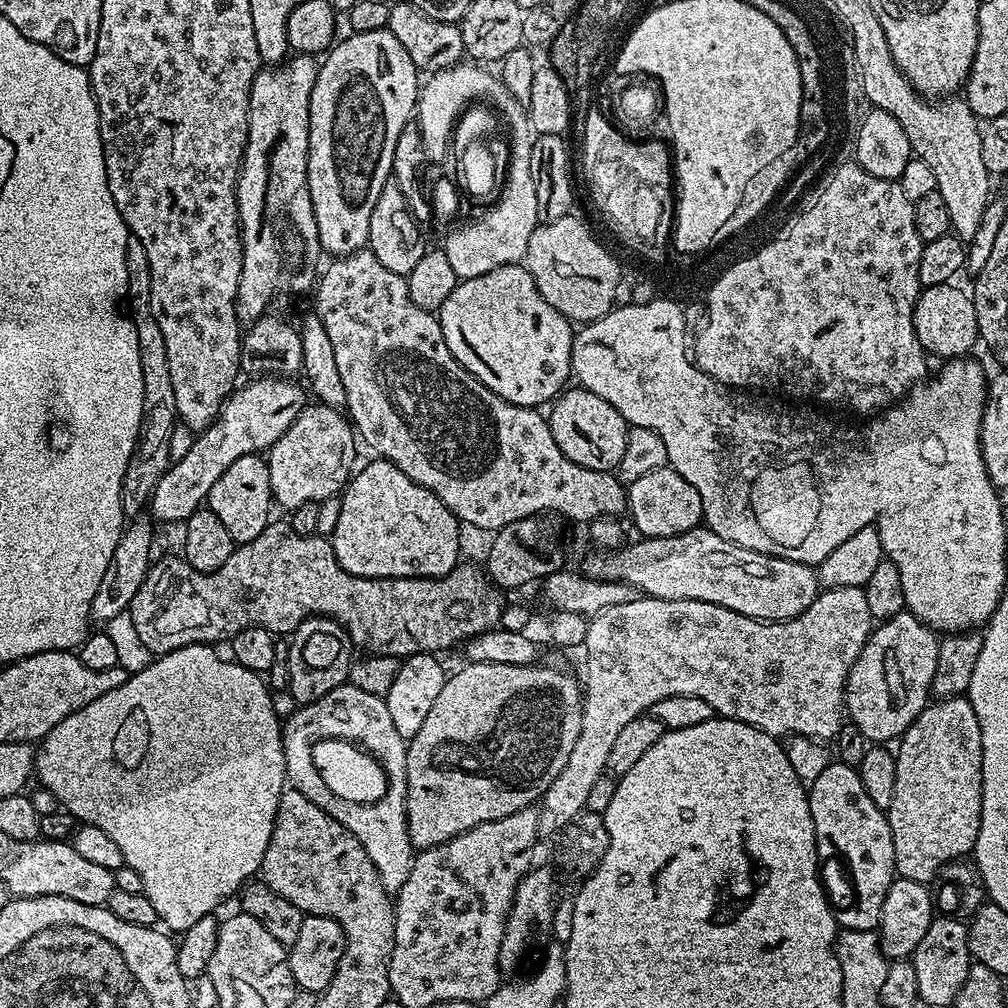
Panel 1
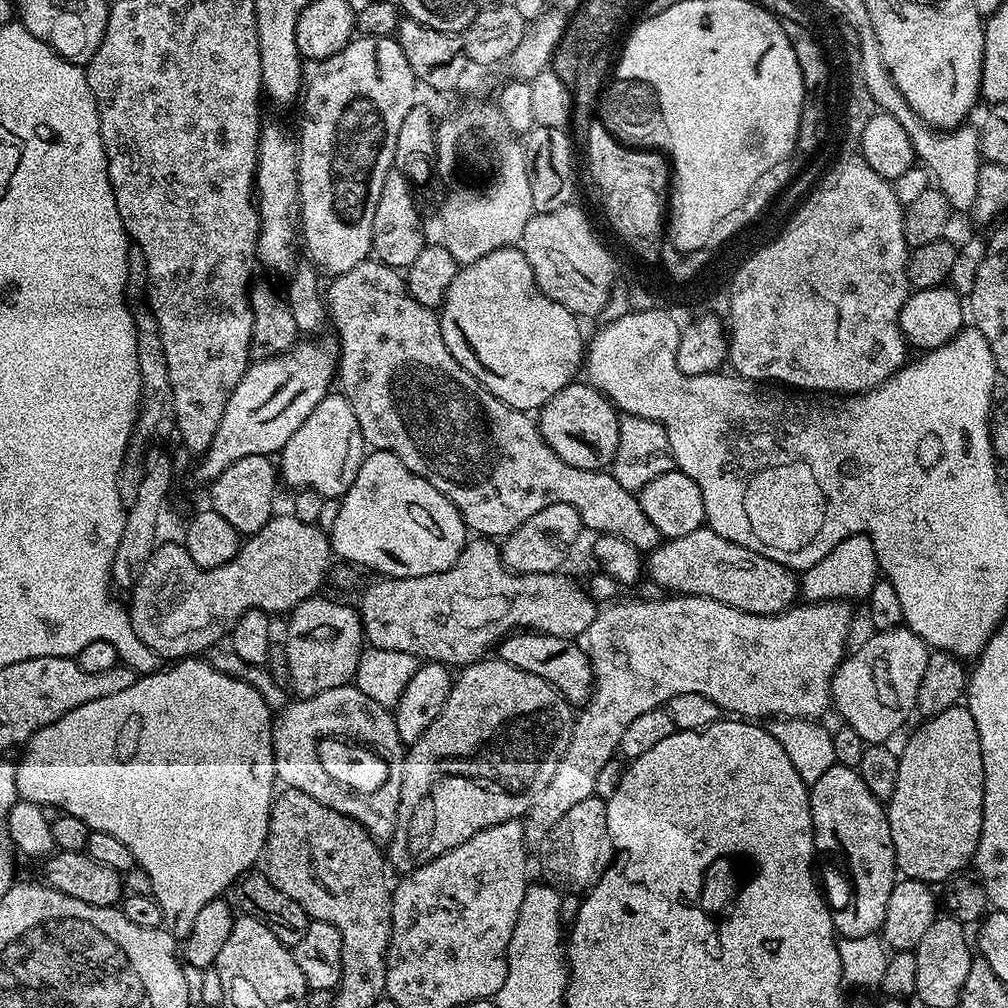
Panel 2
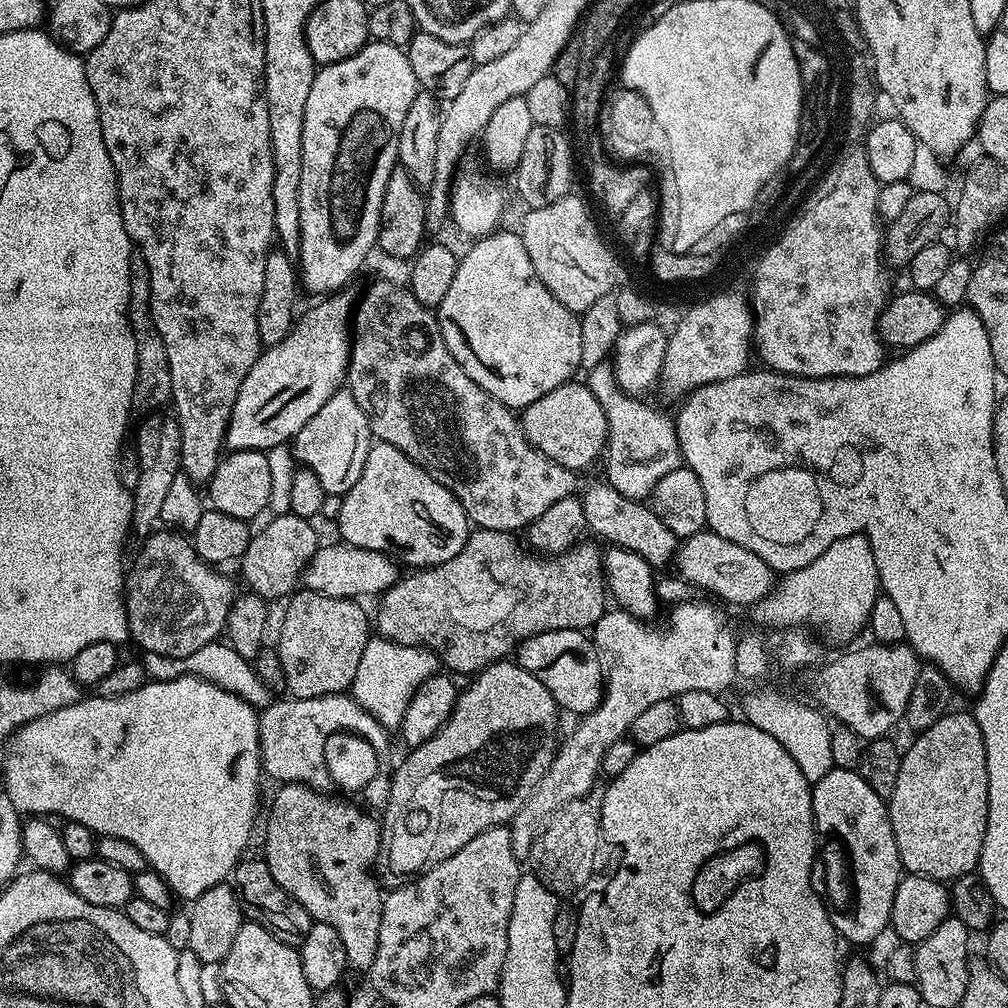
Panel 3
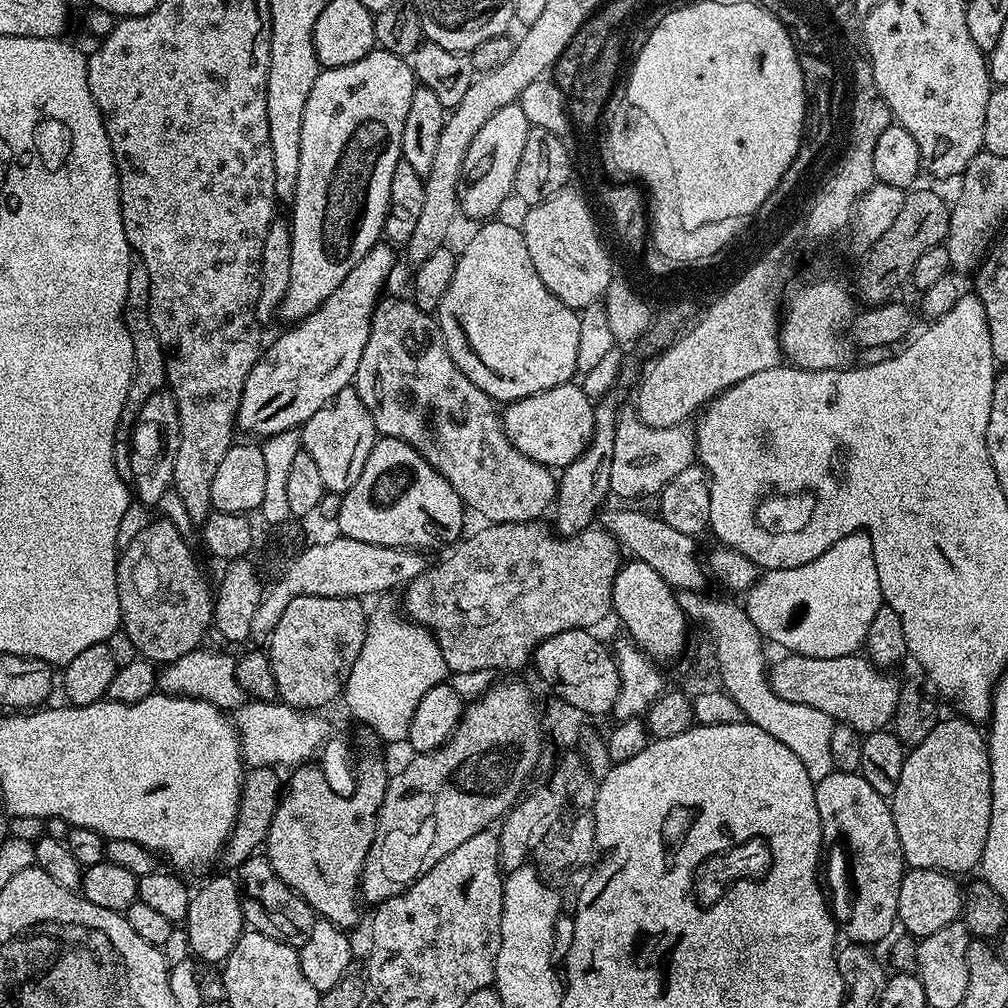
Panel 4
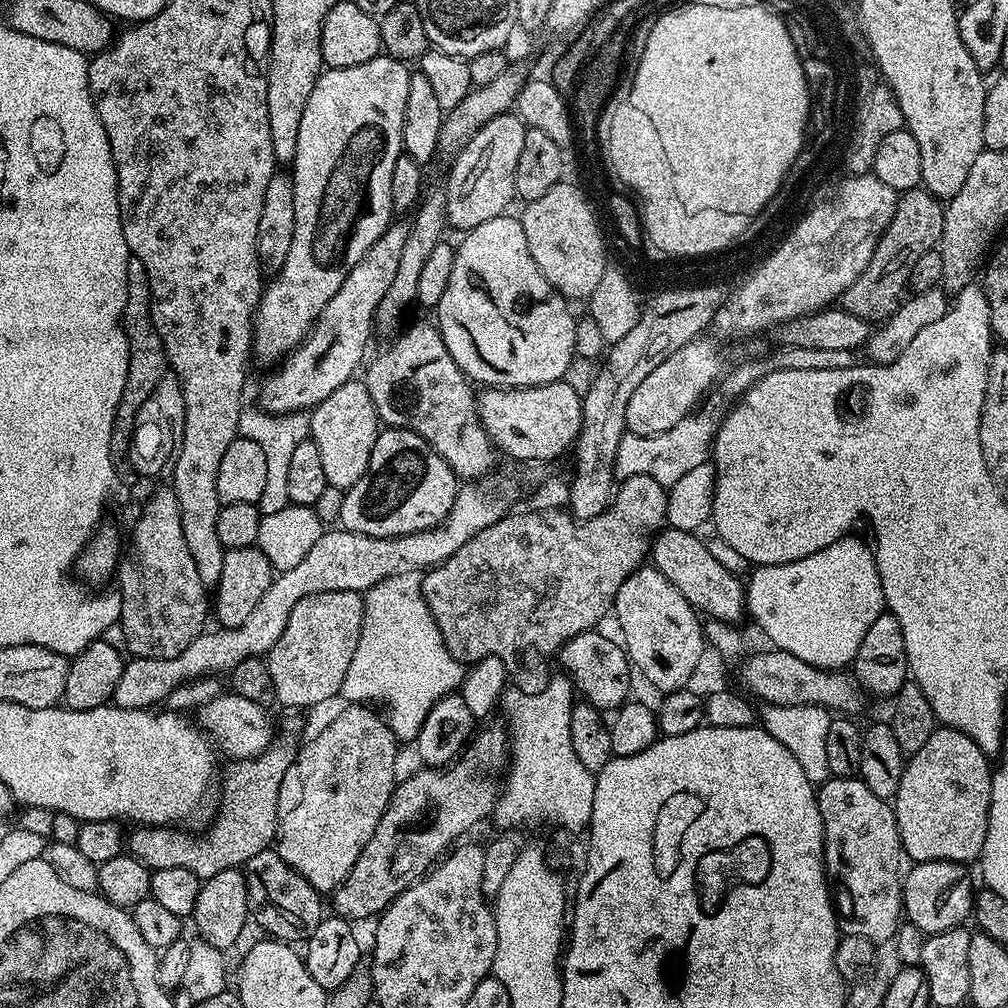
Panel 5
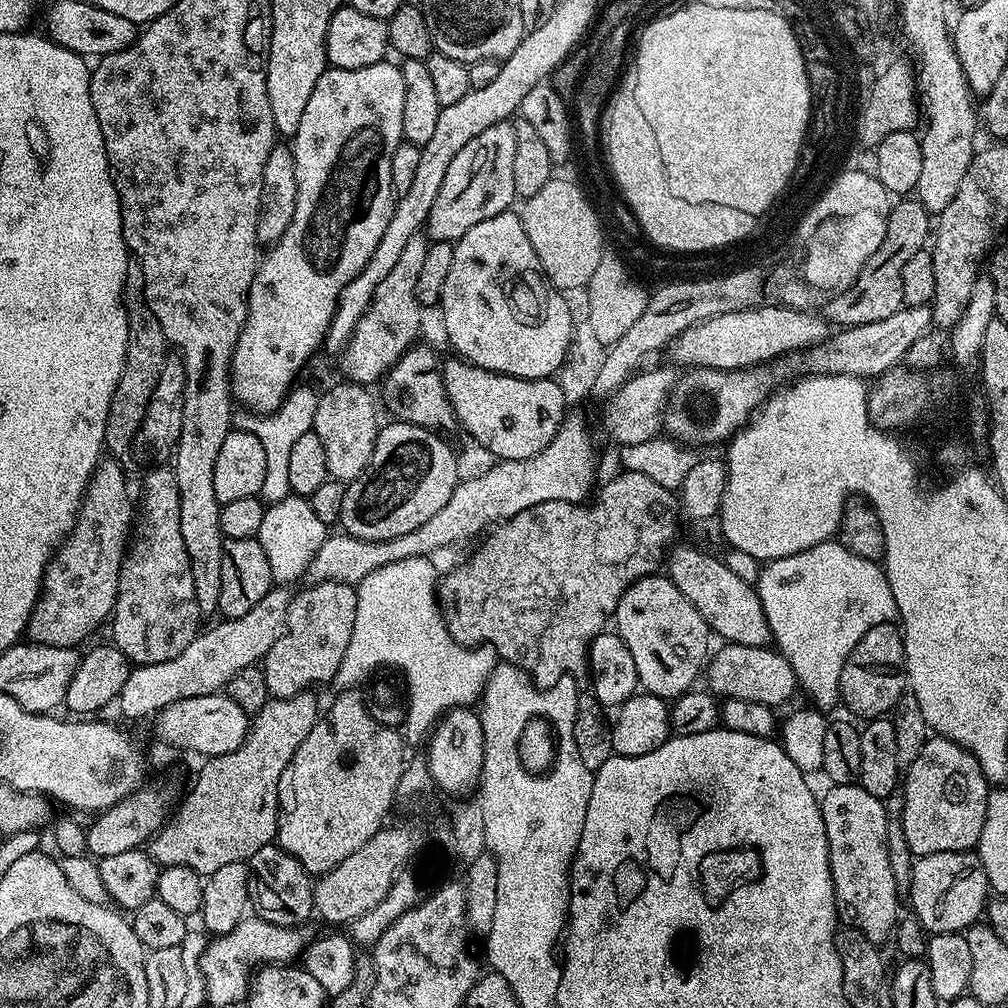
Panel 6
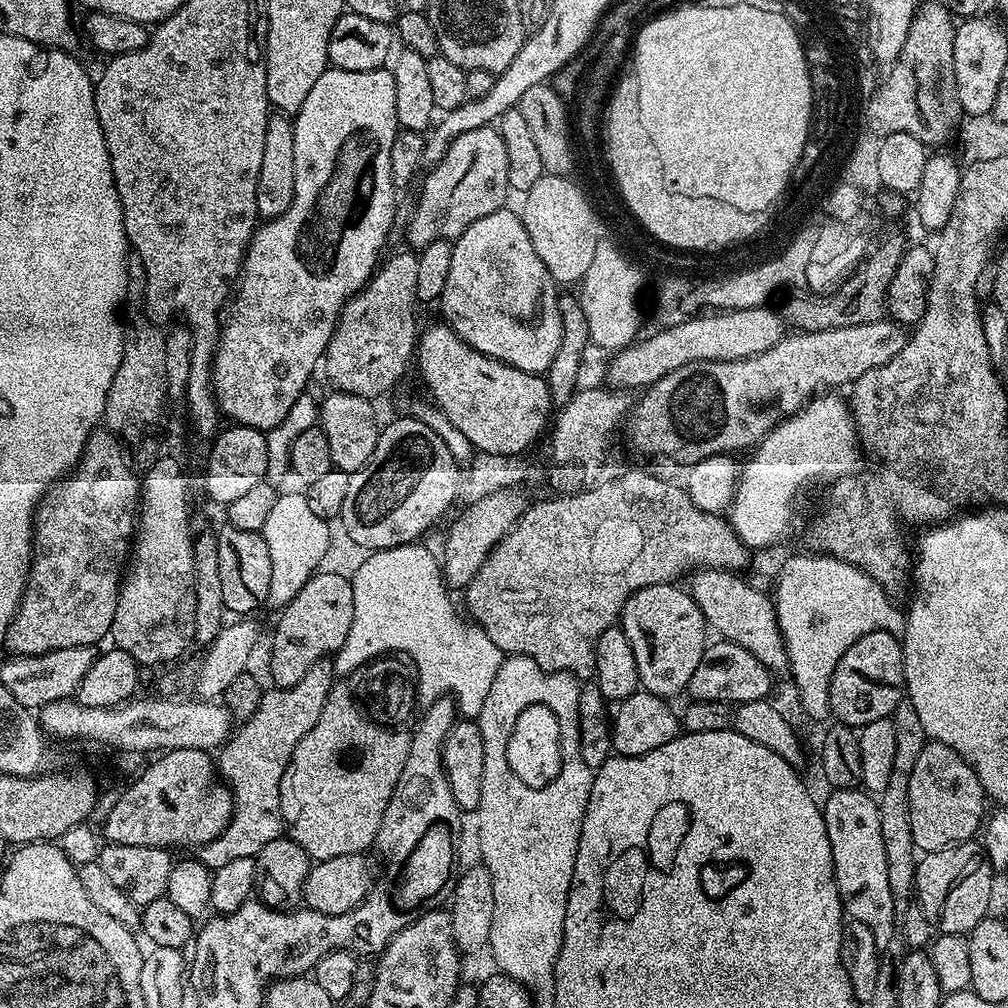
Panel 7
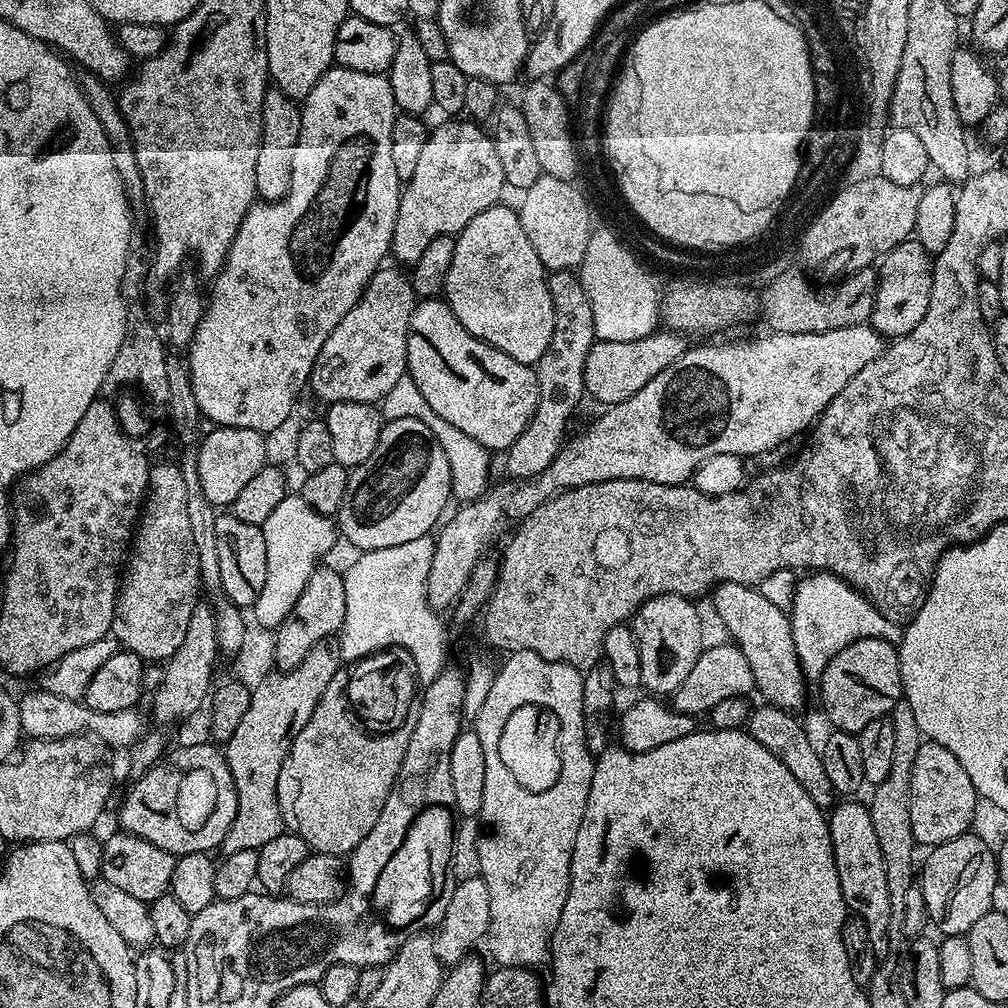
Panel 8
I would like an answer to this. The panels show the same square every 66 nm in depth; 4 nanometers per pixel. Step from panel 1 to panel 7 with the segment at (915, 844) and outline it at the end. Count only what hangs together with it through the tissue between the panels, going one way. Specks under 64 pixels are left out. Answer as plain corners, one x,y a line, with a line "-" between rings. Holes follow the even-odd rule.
925,743
922,754
918,754
918,762
914,762
914,770
910,770
908,801
910,834
914,834
914,842
921,853
937,852
960,844
964,840
973,839
981,831
986,820
986,811
984,812
986,797
984,787
978,782
978,774
974,774
972,767
954,749
945,744

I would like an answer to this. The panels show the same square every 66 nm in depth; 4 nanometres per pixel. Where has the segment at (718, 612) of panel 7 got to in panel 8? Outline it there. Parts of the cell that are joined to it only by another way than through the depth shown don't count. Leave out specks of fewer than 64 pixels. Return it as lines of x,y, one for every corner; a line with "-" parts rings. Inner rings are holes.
722,583
712,592
715,611
721,618
723,630
729,632
737,648
746,654
754,674
755,691
761,692
769,705
795,713
804,704
806,677
794,650
792,621
785,609
776,606
759,589
742,583

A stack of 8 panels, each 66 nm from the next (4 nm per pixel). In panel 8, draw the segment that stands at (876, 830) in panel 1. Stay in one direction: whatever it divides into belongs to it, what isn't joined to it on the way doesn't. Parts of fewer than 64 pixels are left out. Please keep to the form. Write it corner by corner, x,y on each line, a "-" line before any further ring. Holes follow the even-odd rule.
848,798
837,803
827,817
830,842
834,846
834,862
838,866
838,882
842,886
844,905
853,916
860,916
869,927
870,942
877,957
888,953
888,927
894,924
890,914
890,890
886,887
886,866
882,846
878,846
878,834
870,818
868,804

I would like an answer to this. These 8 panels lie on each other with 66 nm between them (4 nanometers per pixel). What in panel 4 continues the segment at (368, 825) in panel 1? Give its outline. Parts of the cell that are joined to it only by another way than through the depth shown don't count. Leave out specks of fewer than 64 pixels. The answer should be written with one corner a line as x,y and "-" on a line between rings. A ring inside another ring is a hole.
253,700
240,705
234,712
234,723
237,732
240,733
240,755
244,757
245,765
253,768
276,768
285,764
288,770
297,766
304,766
308,760
317,755
330,736
328,724
323,720
321,713
316,710
305,710
303,708
292,708
289,704
277,702
276,700

